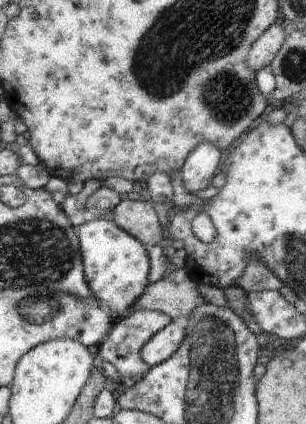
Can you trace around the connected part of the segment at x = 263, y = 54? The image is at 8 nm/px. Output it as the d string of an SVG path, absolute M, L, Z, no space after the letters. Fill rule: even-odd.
M276 22L267 28L251 45L247 59L249 66L256 72L261 68L267 68L283 46L287 32Z

